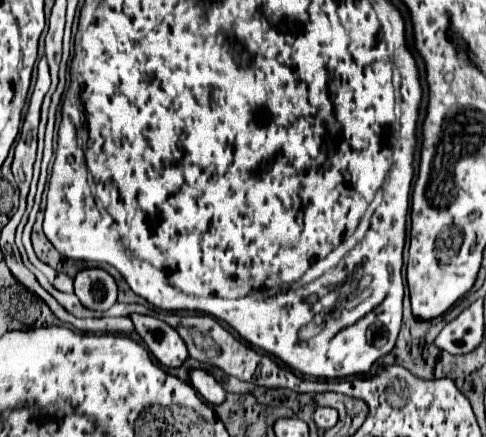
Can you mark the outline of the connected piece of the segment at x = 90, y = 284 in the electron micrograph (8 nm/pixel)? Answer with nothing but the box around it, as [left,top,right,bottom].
[74,267,118,311]

